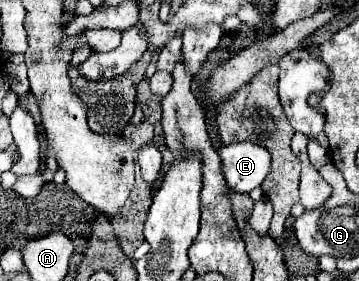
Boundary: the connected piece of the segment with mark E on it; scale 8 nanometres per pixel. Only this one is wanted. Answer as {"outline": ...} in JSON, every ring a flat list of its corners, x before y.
{"outline":[[234,142,218,150,222,174,232,192,248,194,258,188,270,170,270,154,254,142]]}

